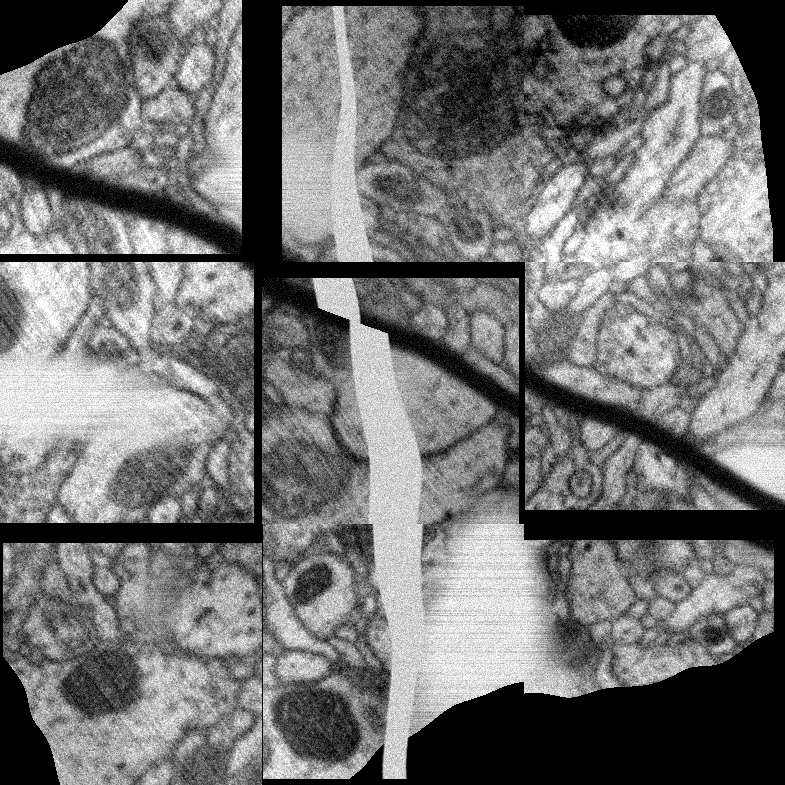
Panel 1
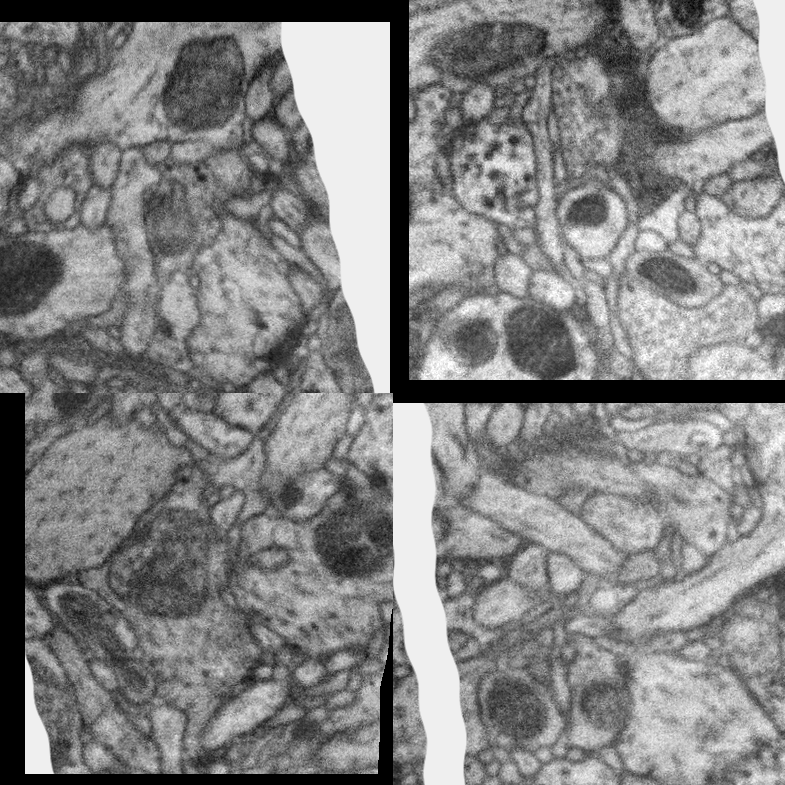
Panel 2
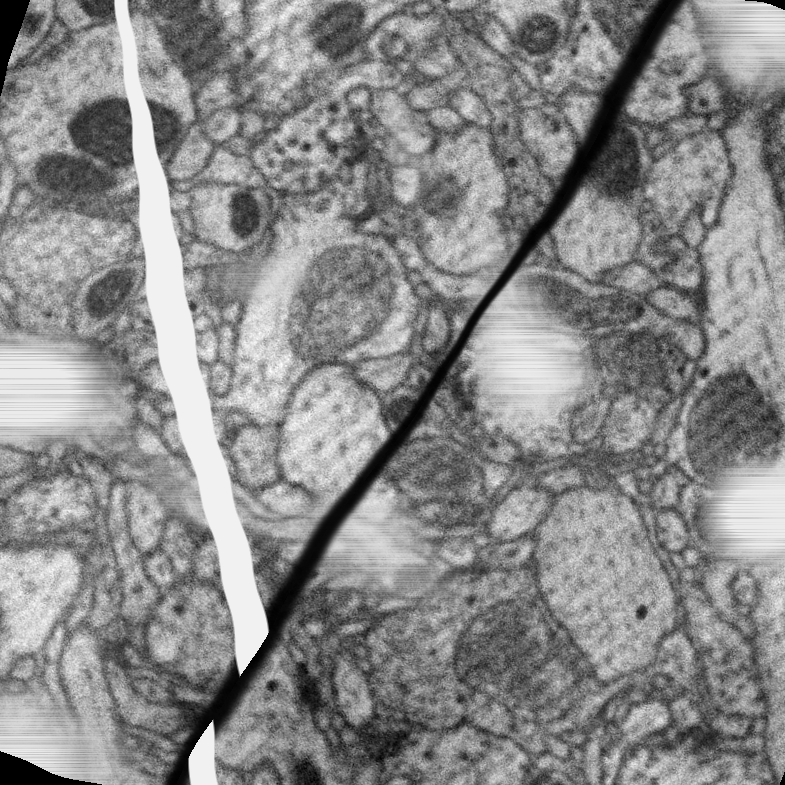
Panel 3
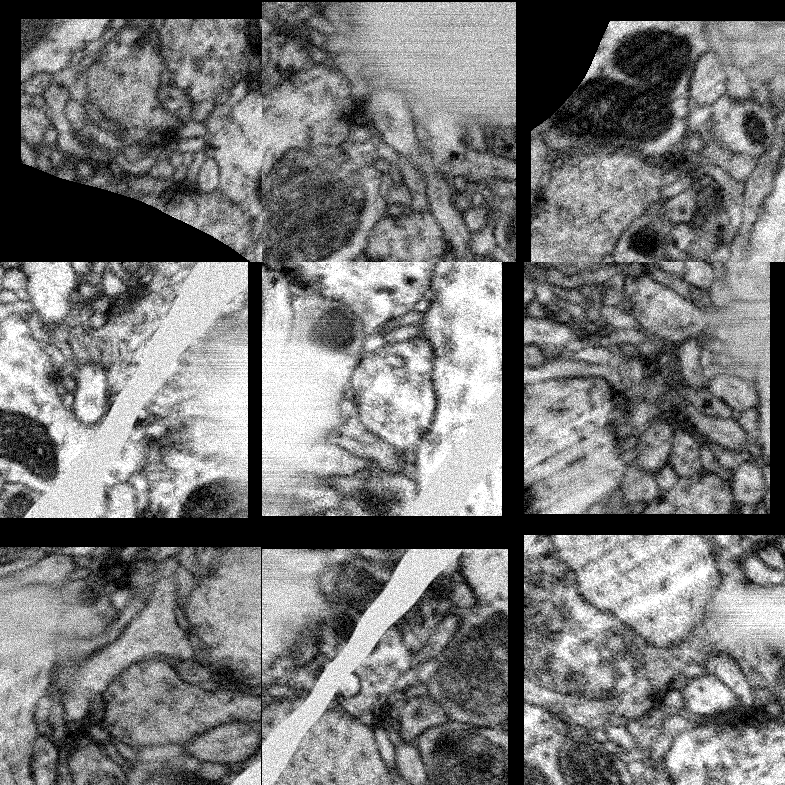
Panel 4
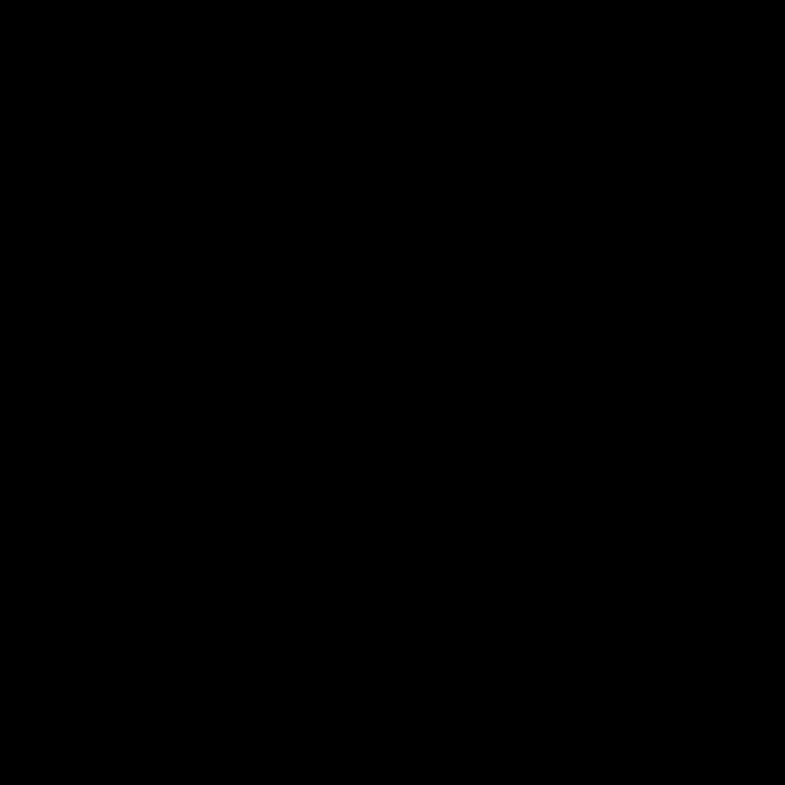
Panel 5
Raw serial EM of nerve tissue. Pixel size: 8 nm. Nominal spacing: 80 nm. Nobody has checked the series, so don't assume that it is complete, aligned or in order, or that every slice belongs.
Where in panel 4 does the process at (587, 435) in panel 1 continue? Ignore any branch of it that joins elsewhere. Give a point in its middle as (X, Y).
(655, 444)

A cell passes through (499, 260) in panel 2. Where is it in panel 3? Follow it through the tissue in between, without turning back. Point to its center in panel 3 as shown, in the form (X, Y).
(224, 122)

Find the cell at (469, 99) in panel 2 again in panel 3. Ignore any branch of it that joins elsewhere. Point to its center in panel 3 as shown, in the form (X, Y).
(408, 188)

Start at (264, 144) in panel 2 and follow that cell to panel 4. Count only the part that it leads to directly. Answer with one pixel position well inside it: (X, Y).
(421, 712)

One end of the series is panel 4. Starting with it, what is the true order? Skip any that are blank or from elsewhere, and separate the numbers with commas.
4, 3, 1, 2

